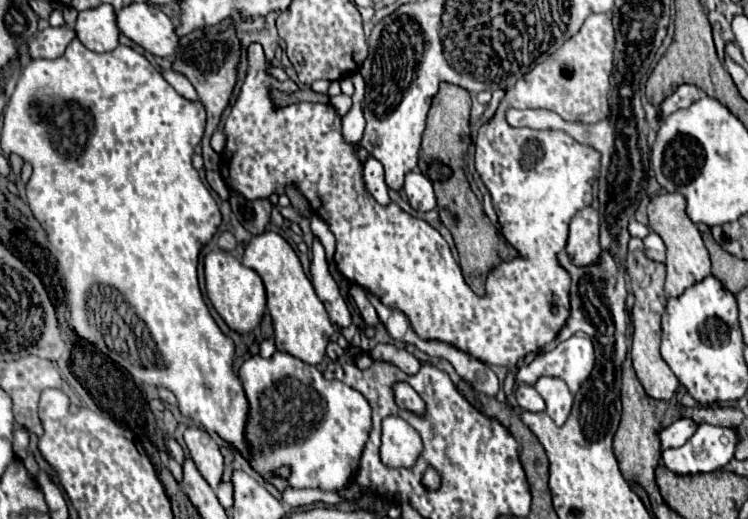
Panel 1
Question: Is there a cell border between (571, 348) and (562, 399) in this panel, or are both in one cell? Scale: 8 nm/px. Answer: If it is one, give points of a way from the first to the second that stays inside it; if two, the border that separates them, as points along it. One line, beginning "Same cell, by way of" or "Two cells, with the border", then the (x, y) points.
Two cells, with the border (534, 386), (536, 384), (536, 381), (538, 381), (538, 379), (541, 379), (542, 377), (559, 377), (568, 384), (570, 393), (573, 393), (574, 395)

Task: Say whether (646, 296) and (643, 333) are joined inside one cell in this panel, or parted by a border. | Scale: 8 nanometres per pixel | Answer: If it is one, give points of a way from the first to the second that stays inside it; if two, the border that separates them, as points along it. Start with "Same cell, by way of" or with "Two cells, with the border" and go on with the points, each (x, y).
Same cell, by way of (645, 315)

